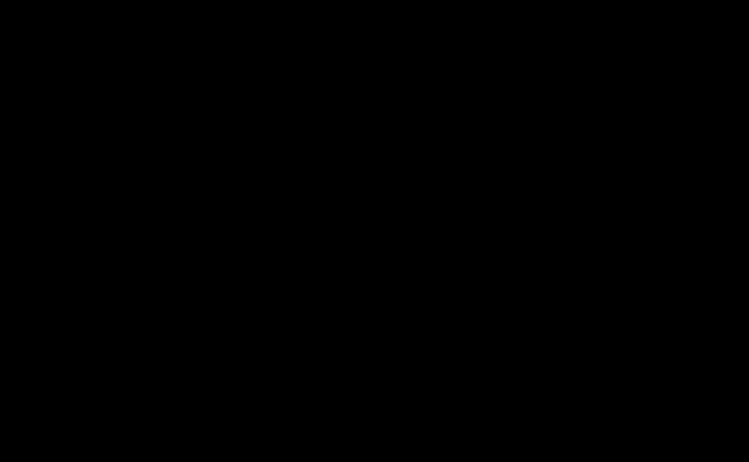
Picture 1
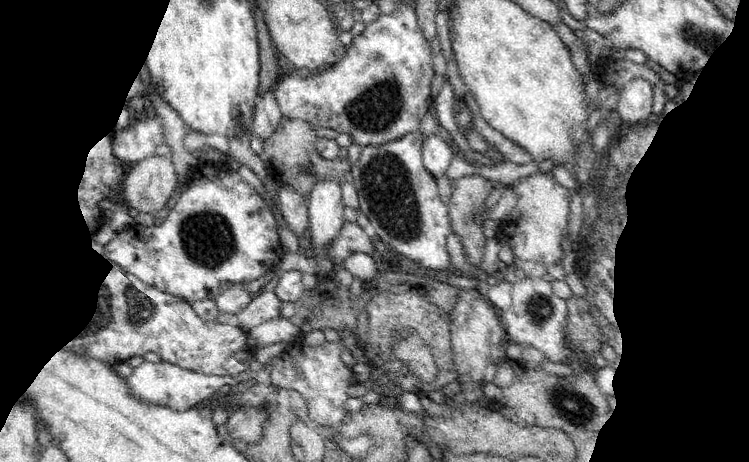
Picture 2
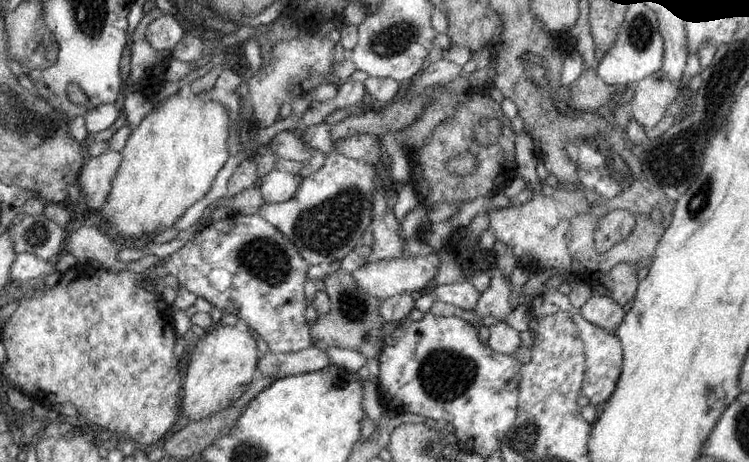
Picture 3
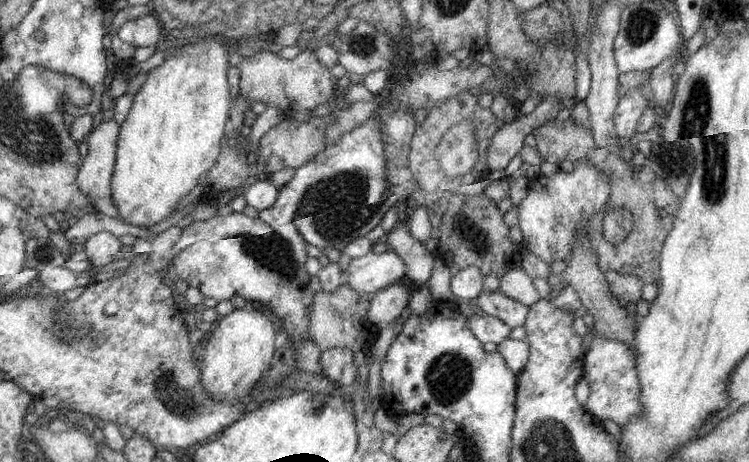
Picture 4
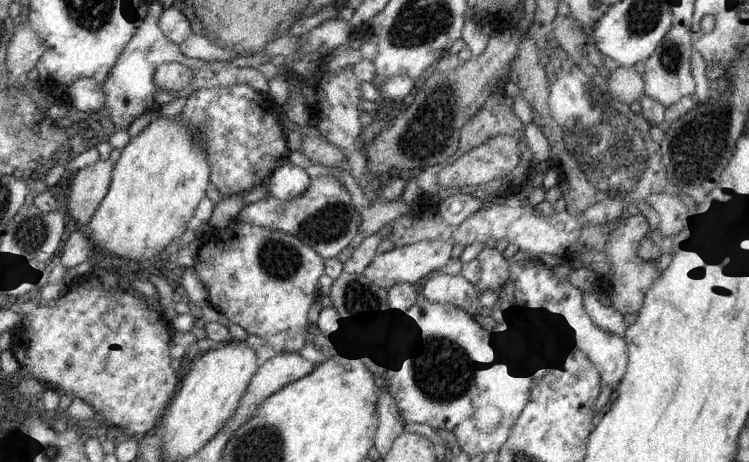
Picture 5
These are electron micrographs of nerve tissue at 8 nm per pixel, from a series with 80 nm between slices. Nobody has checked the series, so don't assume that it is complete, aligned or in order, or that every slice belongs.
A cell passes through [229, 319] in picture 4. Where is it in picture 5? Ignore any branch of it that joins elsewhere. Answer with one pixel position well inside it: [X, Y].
[212, 391]

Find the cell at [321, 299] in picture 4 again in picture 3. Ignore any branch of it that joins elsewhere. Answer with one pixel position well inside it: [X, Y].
[355, 326]

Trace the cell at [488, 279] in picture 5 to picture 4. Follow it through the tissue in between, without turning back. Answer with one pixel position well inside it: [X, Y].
[495, 304]

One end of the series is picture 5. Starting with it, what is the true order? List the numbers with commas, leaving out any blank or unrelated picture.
5, 3, 2, 4

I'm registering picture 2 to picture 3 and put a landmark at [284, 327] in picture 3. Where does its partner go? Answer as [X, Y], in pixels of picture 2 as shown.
[308, 99]

